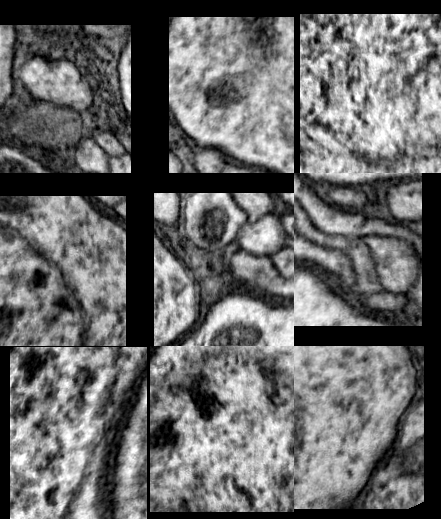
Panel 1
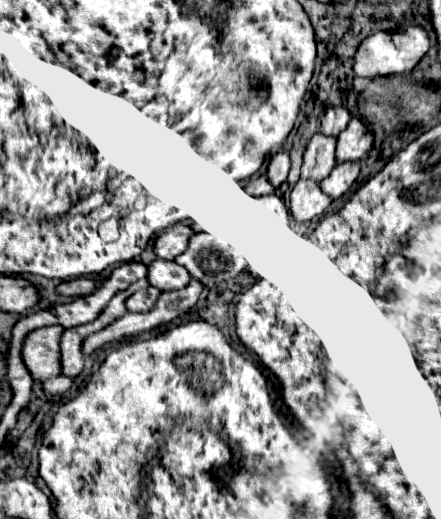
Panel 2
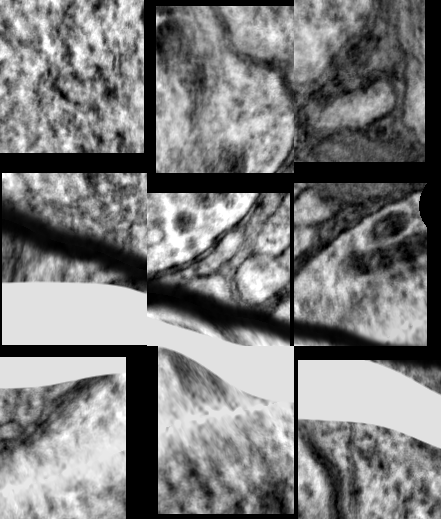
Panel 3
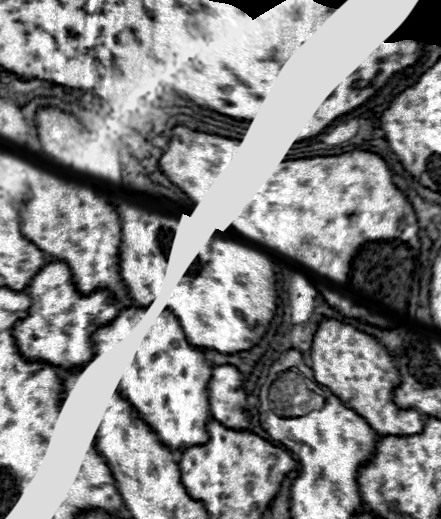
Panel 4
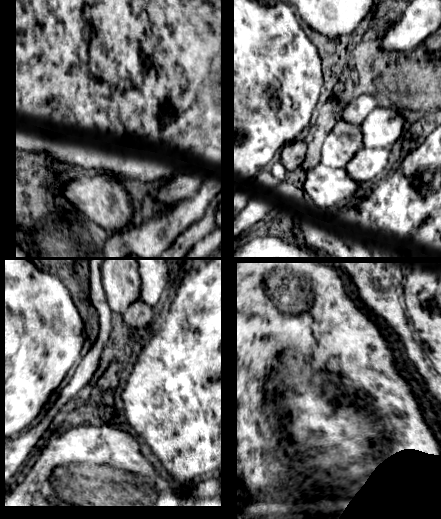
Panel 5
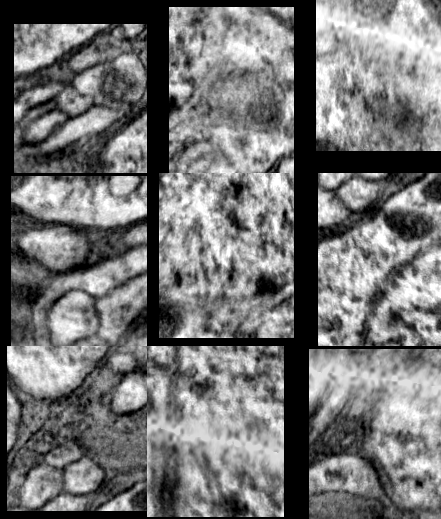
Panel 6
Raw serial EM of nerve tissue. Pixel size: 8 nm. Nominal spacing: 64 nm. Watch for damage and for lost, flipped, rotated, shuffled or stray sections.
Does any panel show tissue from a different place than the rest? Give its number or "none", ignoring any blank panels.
4

